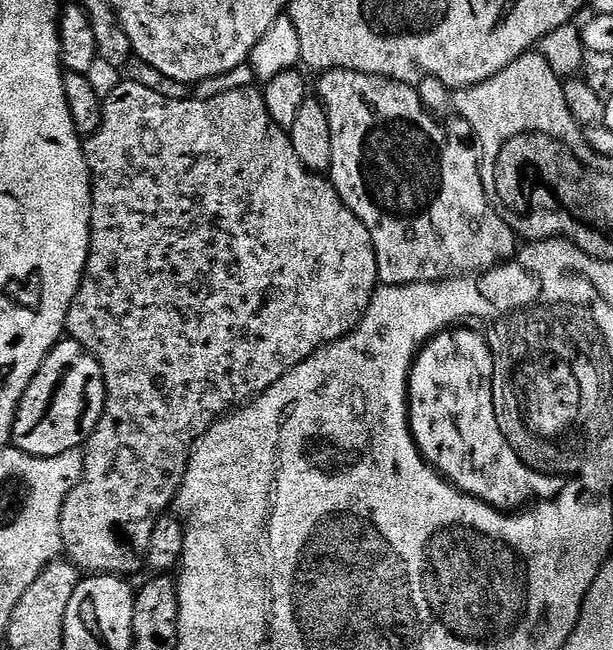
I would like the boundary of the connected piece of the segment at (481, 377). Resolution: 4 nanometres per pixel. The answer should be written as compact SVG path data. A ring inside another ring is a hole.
M445 330L433 337L422 348L417 355L411 373L408 377L408 428L412 431L412 437L416 439L416 447L419 448L421 456L436 469L439 475L443 476L449 484L460 489L465 496L473 496L475 500L481 500L483 504L489 504L491 508L501 510L520 510L533 502L543 502L552 500L558 491L558 480L555 476L548 476L544 472L535 472L532 468L527 468L518 458L518 454L506 442L502 430L498 426L498 418L494 414L494 394L492 393L492 375L494 374L494 358L492 349L483 335L468 330Z

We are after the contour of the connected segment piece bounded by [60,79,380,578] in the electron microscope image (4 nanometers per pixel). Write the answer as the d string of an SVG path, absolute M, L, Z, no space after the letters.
M127 79L120 83L117 83L109 91L108 95L103 97L104 113L102 114L102 126L98 126L95 134L83 141L84 157L88 163L88 171L92 174L92 243L88 245L88 261L84 267L84 280L80 284L78 294L74 294L74 302L68 311L66 332L71 339L77 340L102 366L102 370L104 371L104 409L102 410L102 418L98 422L98 426L91 432L86 443L83 445L84 469L80 475L78 486L74 486L74 490L70 490L70 494L62 506L60 533L62 534L62 542L64 543L63 555L71 560L80 569L81 573L132 578L132 575L140 567L142 569L145 567L148 547L150 546L150 534L154 534L156 521L173 507L176 495L180 493L184 475L188 469L188 459L192 457L192 450L195 448L197 440L205 436L209 426L216 423L221 416L233 411L237 406L243 406L255 400L256 397L261 396L270 386L274 386L274 382L278 382L278 378L285 376L291 368L298 366L303 360L313 356L324 345L333 344L335 340L341 340L341 338L348 335L360 323L360 320L364 317L364 311L370 306L372 293L378 287L380 275L378 274L376 251L374 250L372 239L366 230L366 226L344 205L342 198L337 194L336 188L332 183L325 179L323 175L310 172L306 166L302 166L298 154L294 154L294 146L290 142L287 131L279 128L274 122L274 118L268 116L263 91L251 86L231 89L228 92L218 94L217 97L206 98L205 100L187 98L175 101L172 98L164 98L162 95L156 94L144 86L136 85Z

